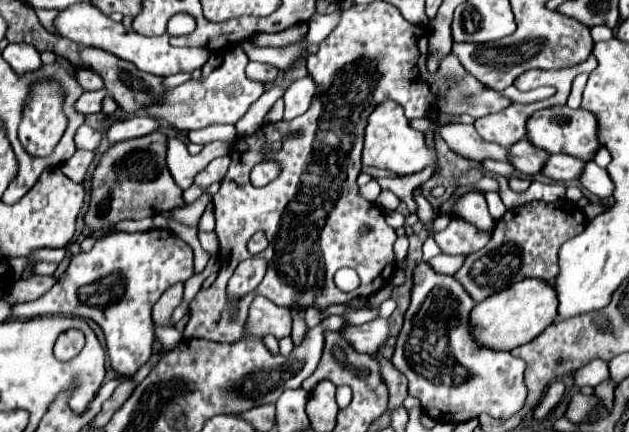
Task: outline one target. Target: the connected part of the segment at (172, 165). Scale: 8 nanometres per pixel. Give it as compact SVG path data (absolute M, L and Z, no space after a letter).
M168 138L168 168L172 178L176 180L176 184L180 188L190 188L194 182L194 176L204 170L208 166L210 160L218 158L218 156L226 156L232 148L232 142L210 142L202 148L200 154L192 156L186 150L186 144L178 138Z

